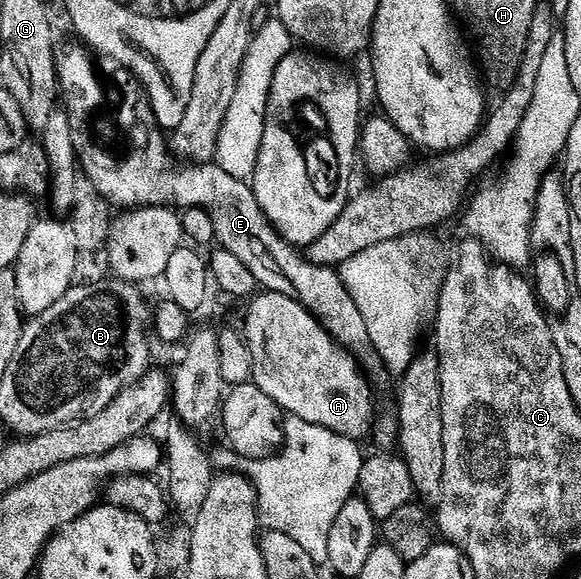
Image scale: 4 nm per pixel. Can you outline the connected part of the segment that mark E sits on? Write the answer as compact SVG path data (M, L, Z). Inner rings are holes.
M65 43L62 47L60 44L56 48L57 86L63 96L63 109L71 121L71 137L75 137L75 153L80 170L95 185L98 193L114 208L203 208L215 225L215 240L219 247L239 257L254 274L258 285L265 291L274 291L283 297L291 297L291 301L299 301L299 305L312 311L320 320L333 342L340 343L346 351L350 351L370 376L382 374L383 364L371 341L371 333L367 333L367 321L363 321L363 313L359 313L355 297L347 293L340 270L315 265L292 243L287 242L265 216L265 210L259 205L257 195L246 180L231 177L229 171L218 167L213 161L173 167L175 159L166 137L155 137L155 149L151 157L134 157L131 153L122 156L117 149L109 152L109 132L105 129L96 131L99 116L89 100L94 94L97 69L96 66L89 64L88 67L85 64L86 48L77 43Z

